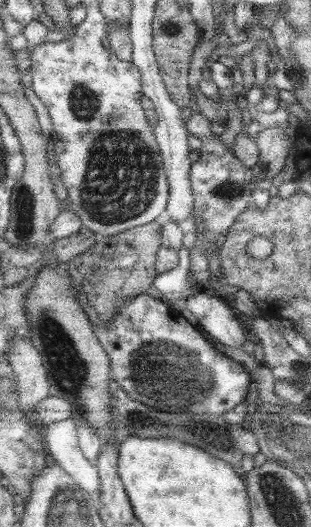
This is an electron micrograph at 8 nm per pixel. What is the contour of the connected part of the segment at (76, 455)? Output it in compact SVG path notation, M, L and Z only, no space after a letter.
M75 418L59 420L49 424L44 437L44 448L49 459L57 462L74 484L85 494L99 497L99 475L97 468L87 462L78 448Z

